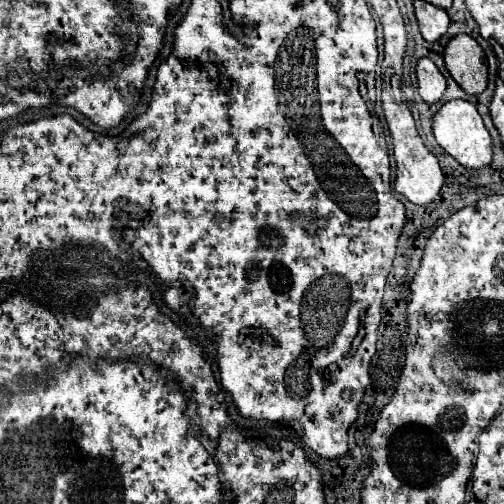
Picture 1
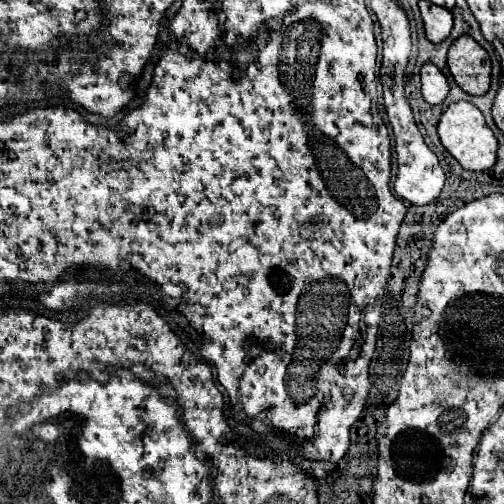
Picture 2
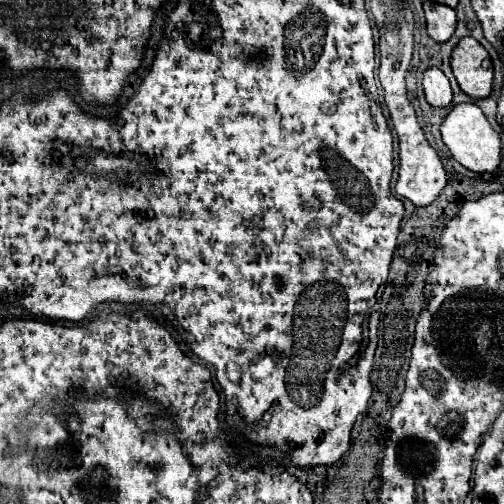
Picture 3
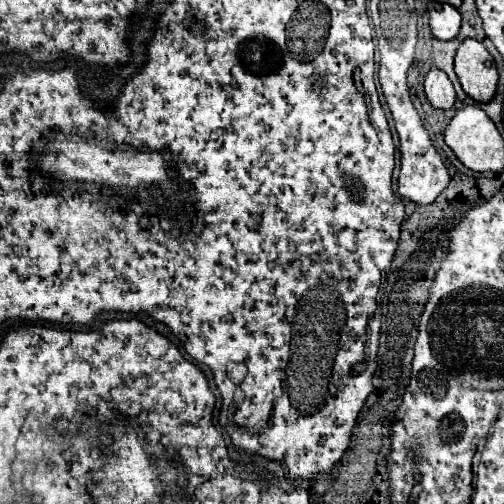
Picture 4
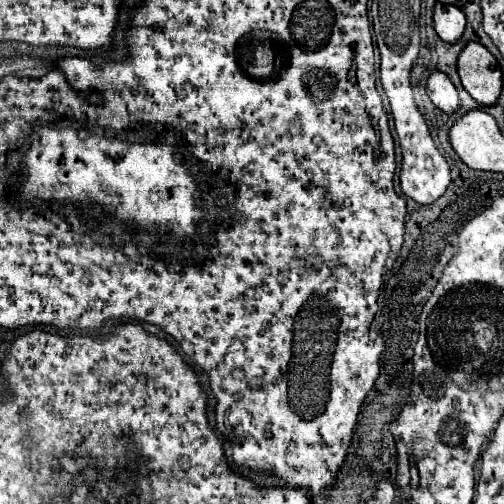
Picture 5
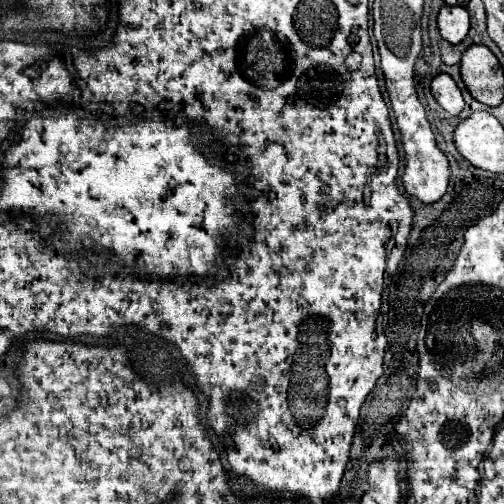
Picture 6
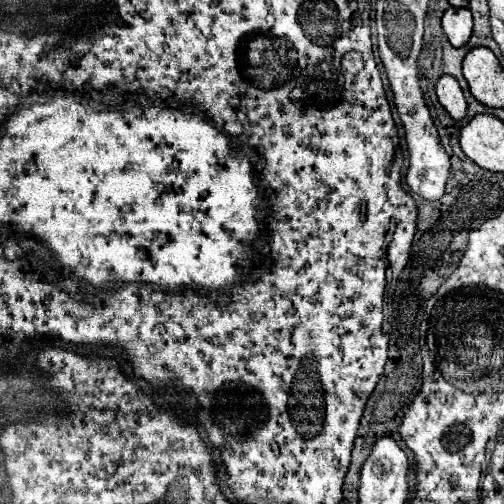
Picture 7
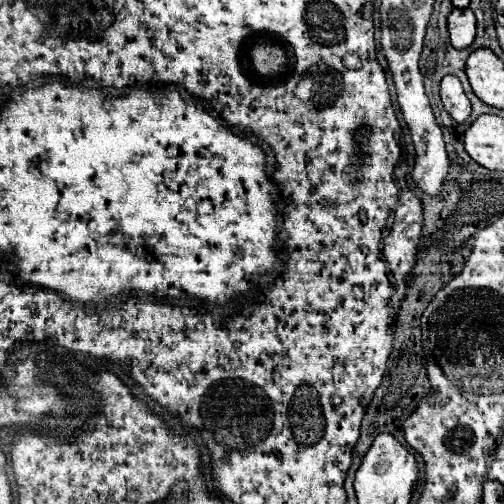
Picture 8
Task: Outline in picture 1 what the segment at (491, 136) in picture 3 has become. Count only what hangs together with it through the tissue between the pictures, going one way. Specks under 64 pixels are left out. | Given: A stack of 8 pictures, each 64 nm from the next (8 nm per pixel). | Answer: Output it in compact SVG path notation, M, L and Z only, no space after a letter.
M456 98L448 100L432 118L432 132L436 142L452 156L456 158L464 168L484 168L492 162L492 138L482 122L482 116L478 114L476 106L468 100Z

